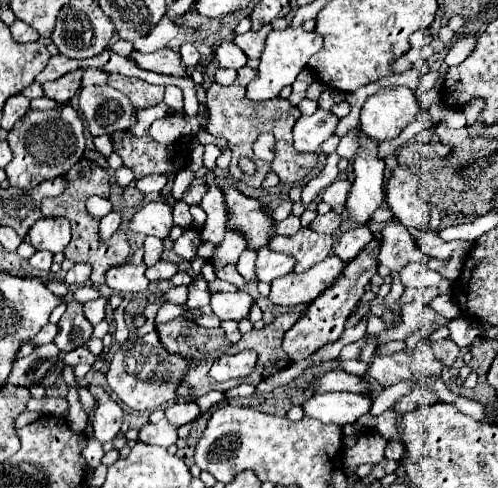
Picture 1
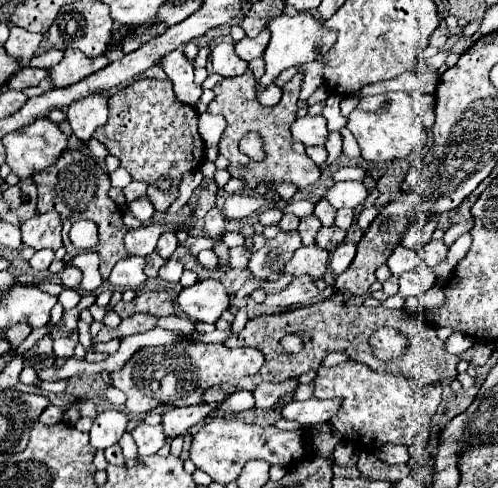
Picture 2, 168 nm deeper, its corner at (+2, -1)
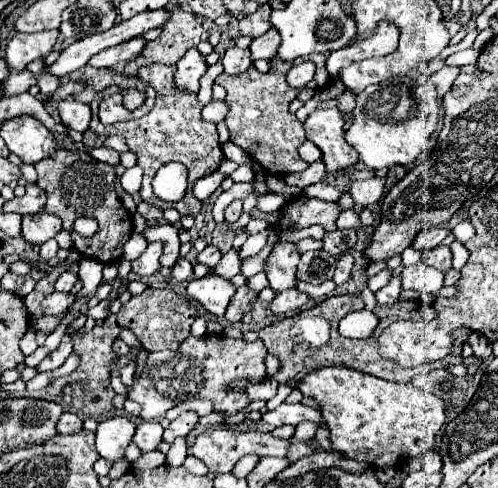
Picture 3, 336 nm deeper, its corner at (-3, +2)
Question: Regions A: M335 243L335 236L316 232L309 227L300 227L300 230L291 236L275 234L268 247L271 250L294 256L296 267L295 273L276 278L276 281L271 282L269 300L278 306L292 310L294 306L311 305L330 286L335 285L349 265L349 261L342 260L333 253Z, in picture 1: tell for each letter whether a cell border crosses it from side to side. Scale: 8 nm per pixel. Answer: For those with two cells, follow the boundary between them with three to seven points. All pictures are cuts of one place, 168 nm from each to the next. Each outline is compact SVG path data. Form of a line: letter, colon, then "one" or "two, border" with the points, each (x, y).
A: two, border (332, 253), (324, 259), (317, 261), (308, 269), (295, 273)

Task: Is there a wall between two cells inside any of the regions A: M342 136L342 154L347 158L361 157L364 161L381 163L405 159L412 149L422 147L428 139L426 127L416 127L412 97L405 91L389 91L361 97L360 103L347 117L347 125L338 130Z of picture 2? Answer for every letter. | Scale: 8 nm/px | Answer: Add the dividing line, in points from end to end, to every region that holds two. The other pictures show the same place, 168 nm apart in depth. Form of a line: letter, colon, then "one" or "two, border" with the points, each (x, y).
A: two, border (347, 126), (357, 142), (360, 156)

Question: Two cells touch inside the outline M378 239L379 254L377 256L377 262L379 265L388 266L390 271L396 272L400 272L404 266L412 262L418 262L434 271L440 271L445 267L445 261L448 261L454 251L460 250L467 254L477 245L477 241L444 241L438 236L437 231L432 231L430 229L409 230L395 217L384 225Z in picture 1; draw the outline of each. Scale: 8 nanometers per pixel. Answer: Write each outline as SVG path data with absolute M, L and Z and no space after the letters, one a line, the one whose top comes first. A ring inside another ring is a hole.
M395 217L384 225L378 239L377 262L379 265L388 266L390 271L400 272L404 266L412 262L424 264L434 271L440 271L445 267L445 261L426 256L416 245L411 231Z
M411 229L410 231L416 245L423 250L426 256L442 261L448 261L454 251L460 250L467 254L477 245L477 241L444 241L438 236L437 231L430 229Z

